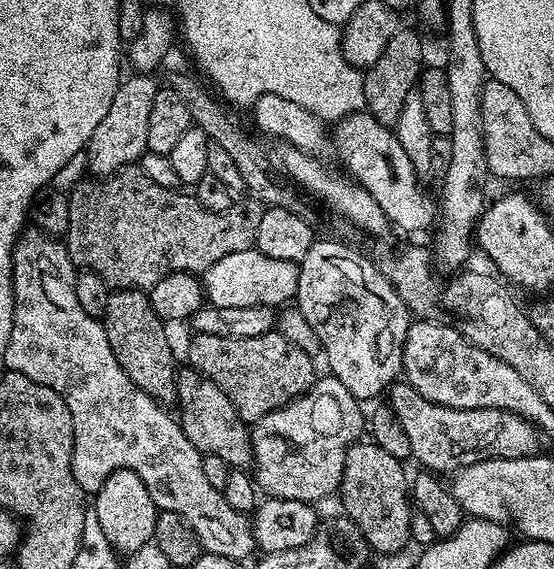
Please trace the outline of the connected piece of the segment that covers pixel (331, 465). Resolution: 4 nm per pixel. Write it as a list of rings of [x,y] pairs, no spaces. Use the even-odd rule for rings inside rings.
[[[333,376],[325,377],[319,377],[302,397],[293,398],[291,402],[268,412],[259,422],[253,423],[250,430],[250,447],[254,453],[252,477],[266,498],[318,504],[321,498],[339,493],[348,448],[364,434],[364,410],[362,414],[363,403],[354,398],[352,392],[340,384],[340,380]]]

